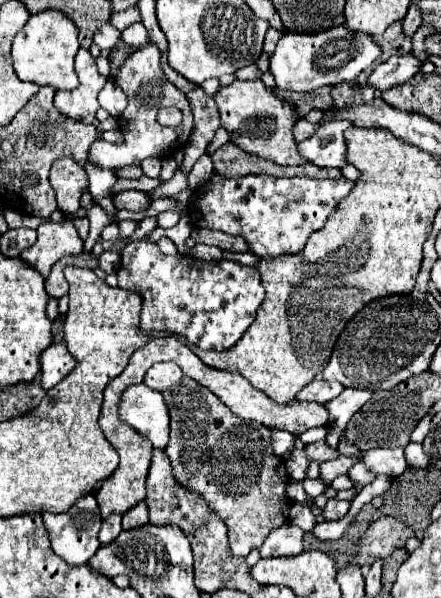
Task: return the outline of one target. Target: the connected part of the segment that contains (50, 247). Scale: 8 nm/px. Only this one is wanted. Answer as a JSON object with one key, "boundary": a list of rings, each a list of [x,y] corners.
{"boundary":[[[62,219],[60,223],[42,223],[36,231],[36,243],[22,251],[20,257],[30,263],[42,277],[48,277],[50,267],[60,257],[82,253],[84,241],[80,239],[72,219]]]}

